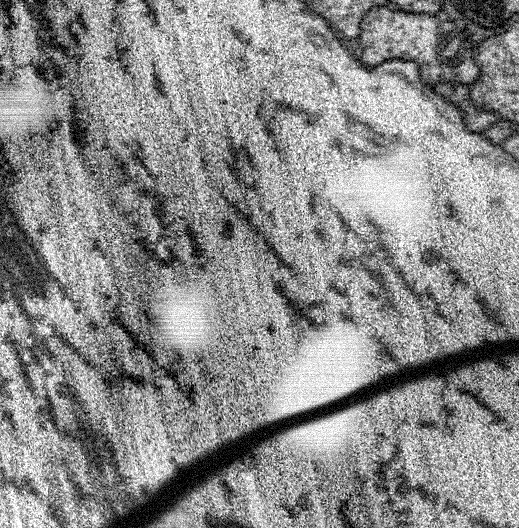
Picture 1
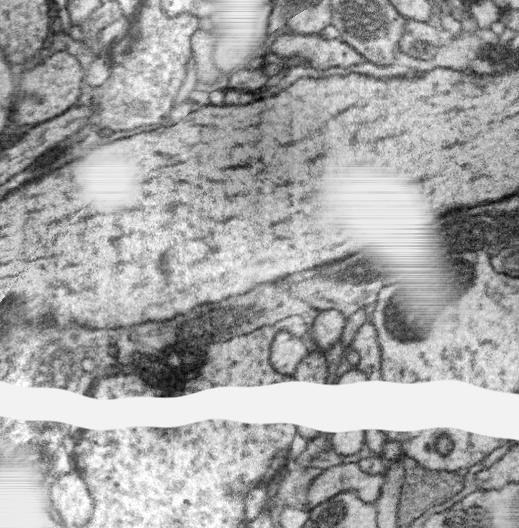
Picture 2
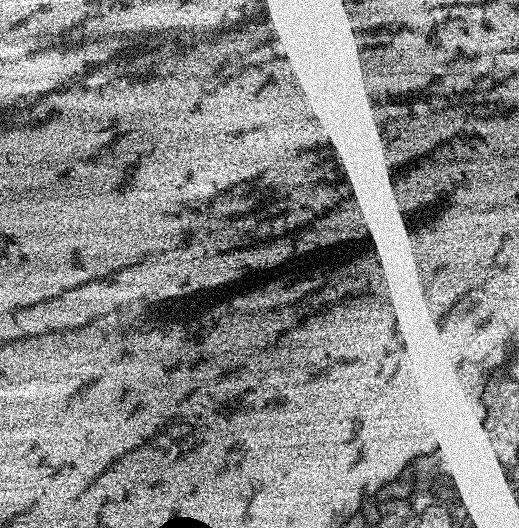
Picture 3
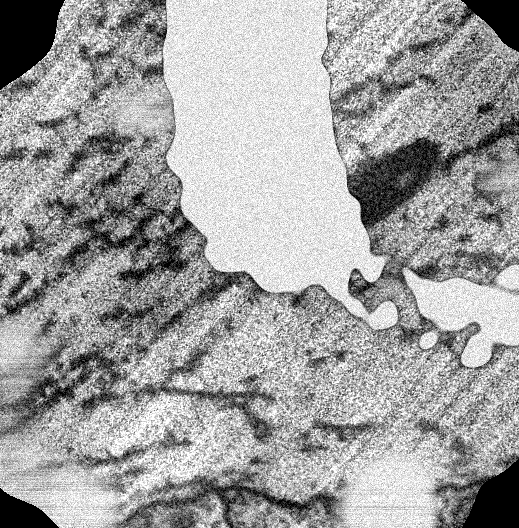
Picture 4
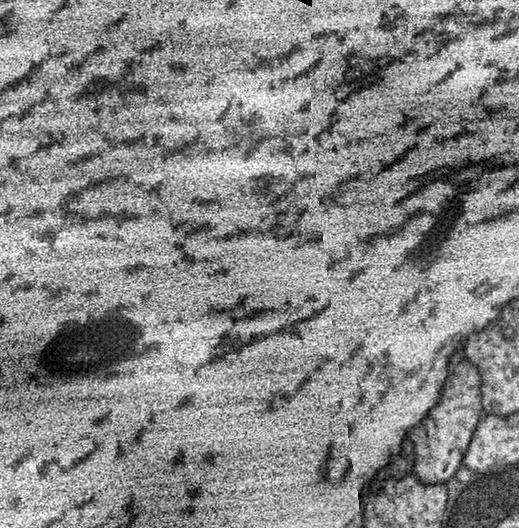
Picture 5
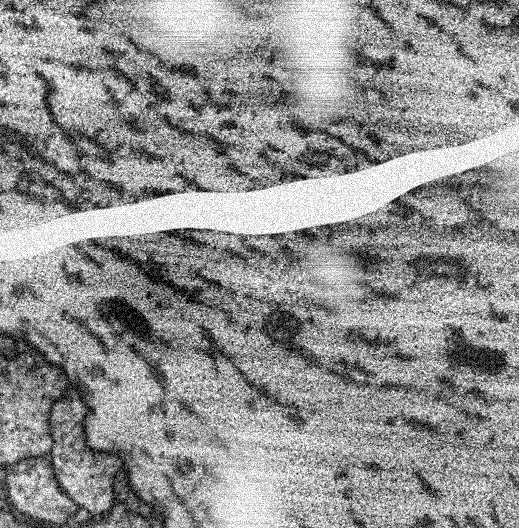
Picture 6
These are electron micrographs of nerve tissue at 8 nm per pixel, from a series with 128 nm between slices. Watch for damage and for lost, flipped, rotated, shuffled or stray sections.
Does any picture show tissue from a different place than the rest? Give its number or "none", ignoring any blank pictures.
2

